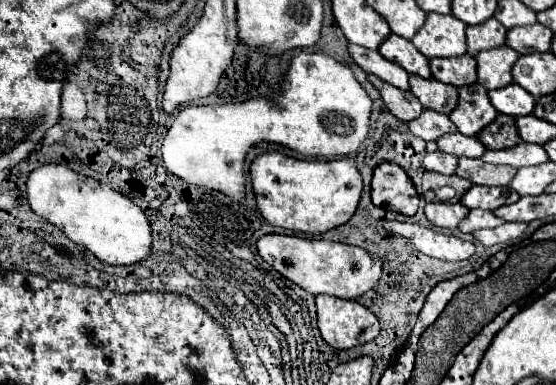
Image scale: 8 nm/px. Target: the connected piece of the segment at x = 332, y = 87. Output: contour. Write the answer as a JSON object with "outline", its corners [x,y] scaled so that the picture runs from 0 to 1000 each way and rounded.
{"outline":[[[534,138],[523,153],[523,169],[509,200],[509,210],[495,231],[495,257],[487,273],[484,252],[451,252],[430,268],[405,273],[340,273],[326,283],[304,330],[290,397],[297,434],[333,465],[344,481],[376,486],[412,506],[419,522],[433,522],[441,512],[441,460],[437,460],[437,413],[444,392],[466,366],[487,366],[513,377],[552,408],[613,408],[646,387],[664,340],[664,299],[667,299],[667,257],[656,231],[642,216],[631,179],[624,169],[606,164],[599,148],[581,138]]]}

